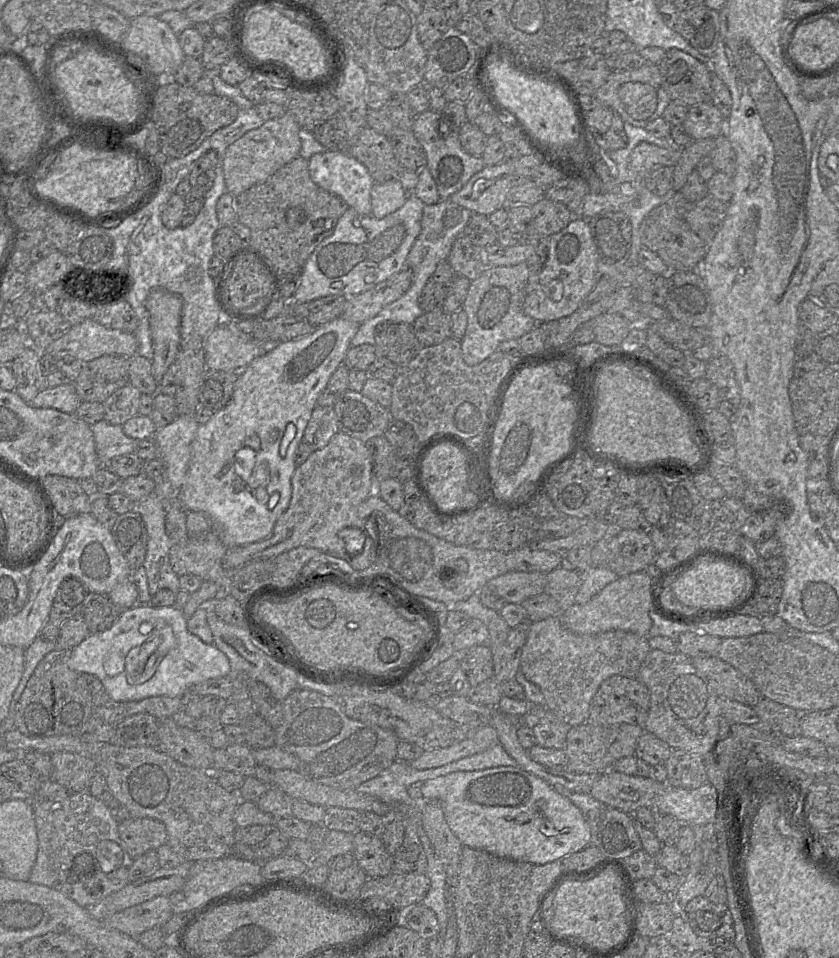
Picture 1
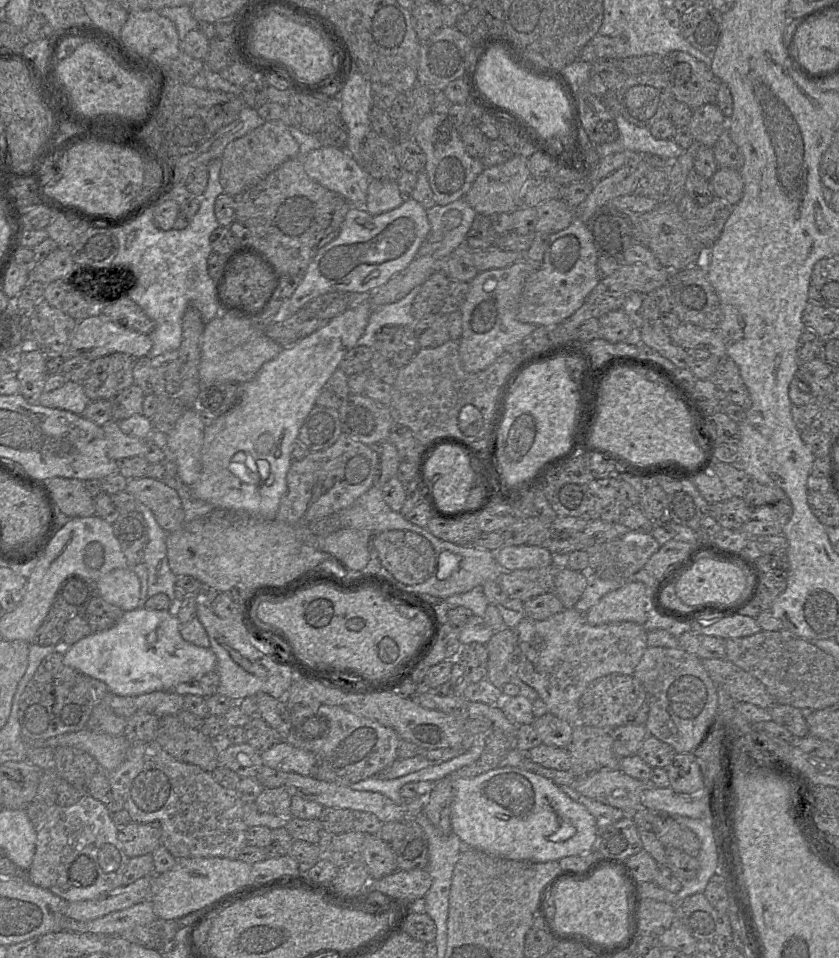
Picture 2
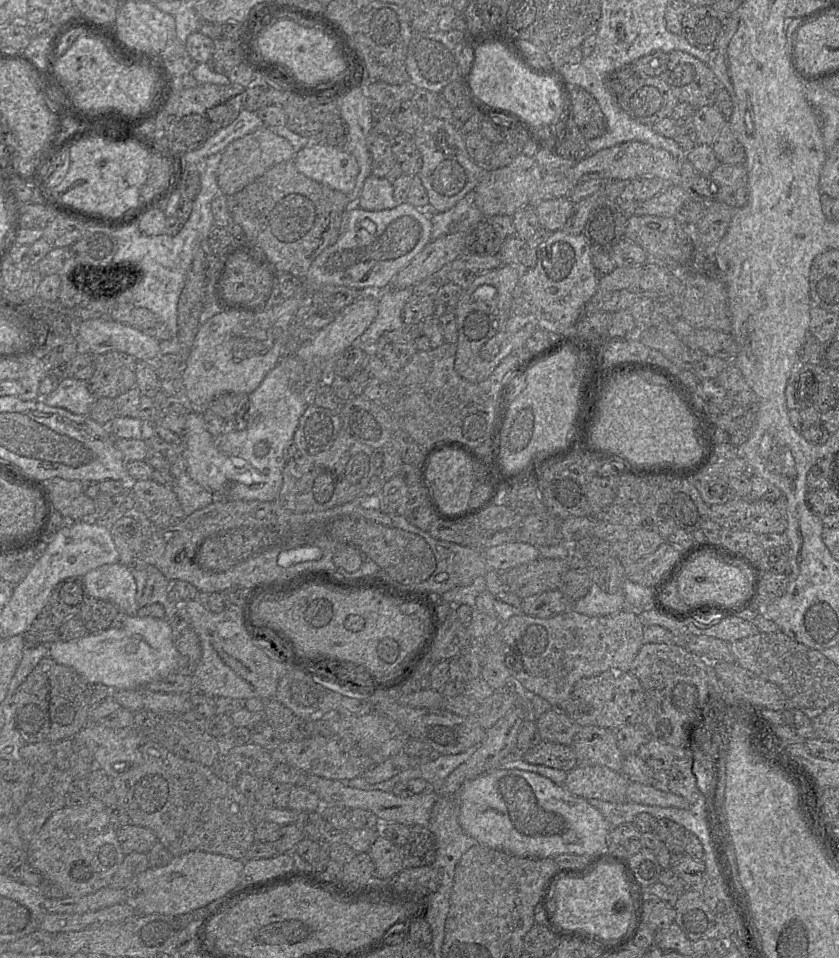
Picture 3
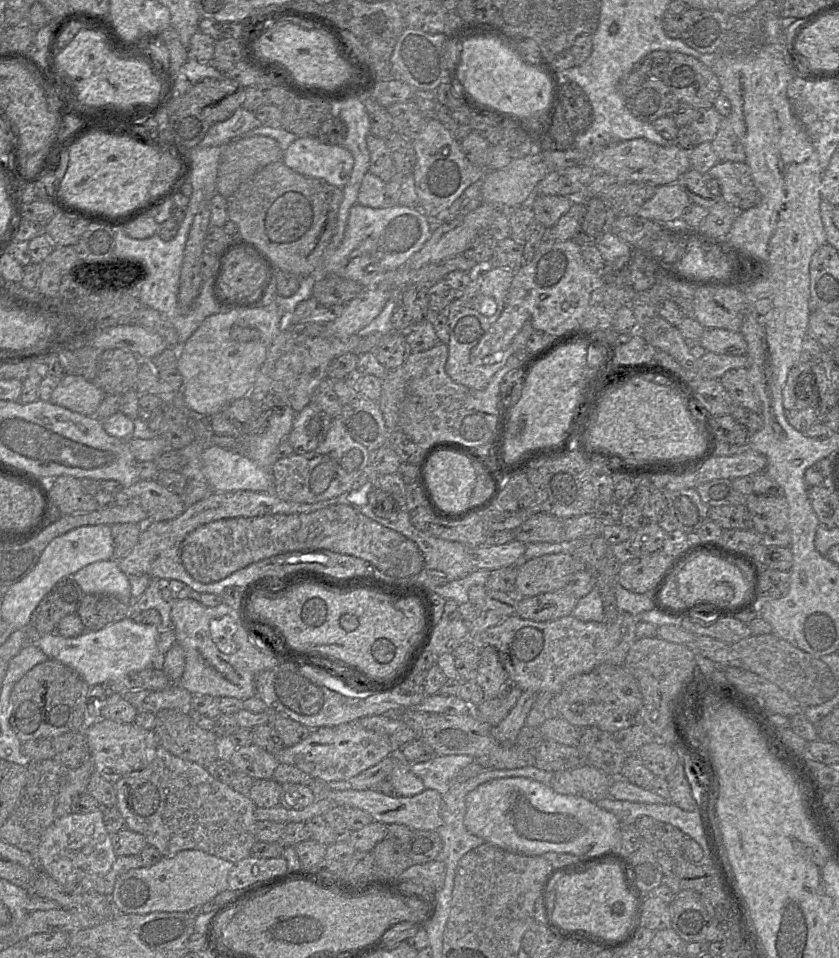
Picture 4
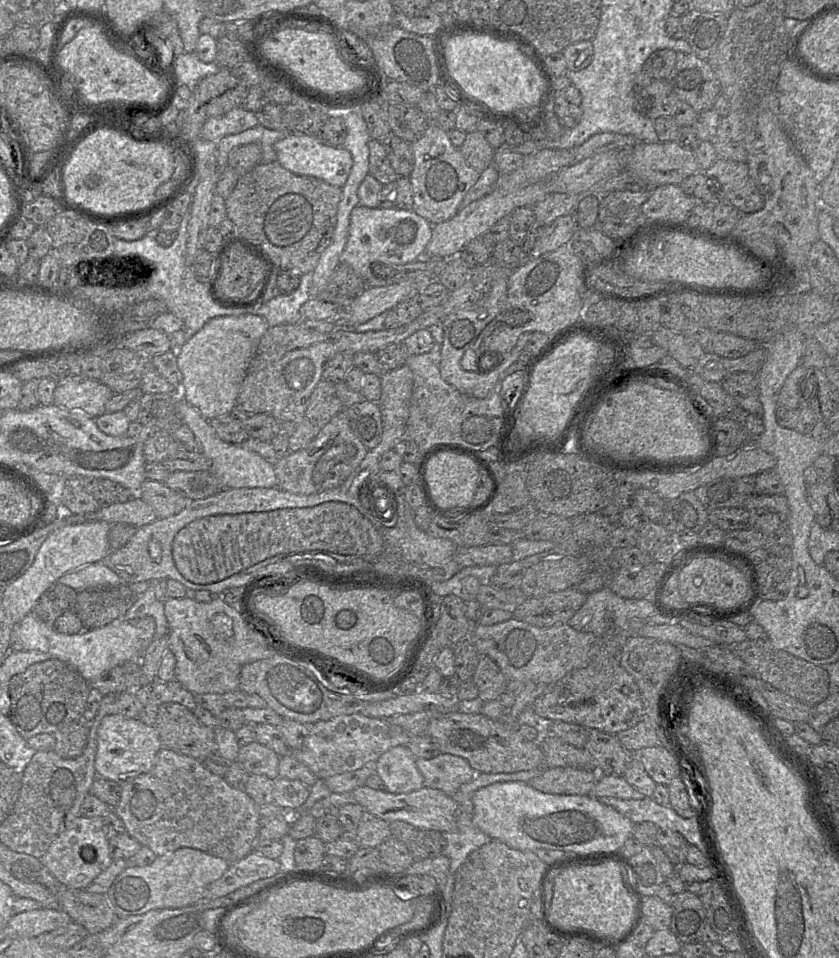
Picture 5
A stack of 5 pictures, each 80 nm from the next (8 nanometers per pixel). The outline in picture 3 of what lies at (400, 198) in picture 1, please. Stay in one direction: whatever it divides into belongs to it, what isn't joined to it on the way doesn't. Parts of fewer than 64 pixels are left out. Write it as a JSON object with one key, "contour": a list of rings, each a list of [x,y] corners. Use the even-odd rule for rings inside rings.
{"contour":[[[370,175],[364,181],[356,205],[366,211],[382,211],[396,207],[398,204],[394,199],[392,183]]]}

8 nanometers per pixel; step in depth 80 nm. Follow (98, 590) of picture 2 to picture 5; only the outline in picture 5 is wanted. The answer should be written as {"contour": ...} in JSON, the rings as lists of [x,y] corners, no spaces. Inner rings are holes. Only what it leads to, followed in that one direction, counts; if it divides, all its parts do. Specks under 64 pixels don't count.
{"contour":[[[96,562],[71,570],[59,578],[58,583],[77,592],[93,587],[115,587],[125,584],[123,580],[103,562]]]}

